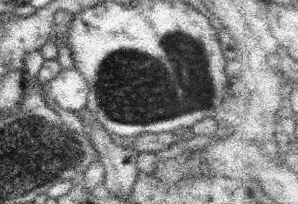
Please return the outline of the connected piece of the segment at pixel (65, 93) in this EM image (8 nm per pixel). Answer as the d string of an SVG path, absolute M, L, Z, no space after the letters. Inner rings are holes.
M73 67L63 69L48 84L49 95L61 110L77 112L86 108L88 86Z

